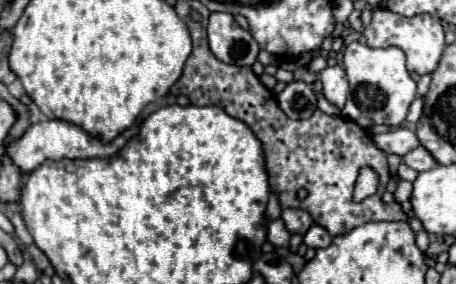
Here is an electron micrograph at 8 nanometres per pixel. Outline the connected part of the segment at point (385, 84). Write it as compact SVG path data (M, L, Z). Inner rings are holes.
M351 42L345 48L343 68L349 80L349 96L347 104L341 110L343 116L351 118L363 128L371 124L389 124L399 126L407 118L407 110L417 96L417 84L411 78L409 70L405 68L405 54L403 50L391 48L371 48L361 42Z

